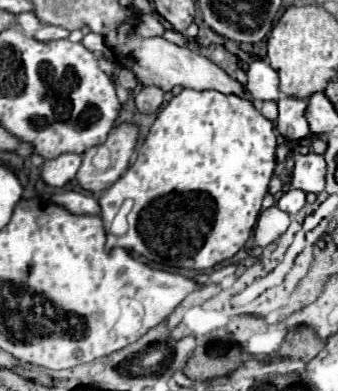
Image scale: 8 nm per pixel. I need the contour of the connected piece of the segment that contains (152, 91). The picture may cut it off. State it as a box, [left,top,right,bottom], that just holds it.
[135,86,163,114]

